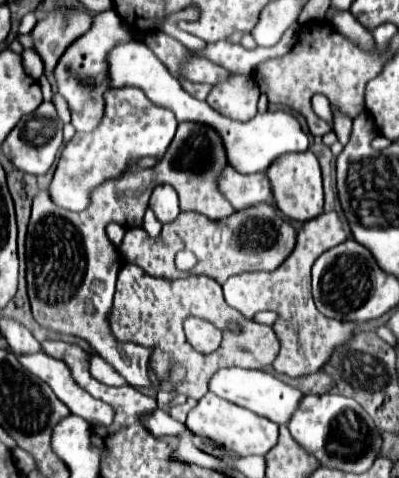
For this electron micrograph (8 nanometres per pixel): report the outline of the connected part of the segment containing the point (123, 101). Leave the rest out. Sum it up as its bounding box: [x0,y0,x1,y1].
[50,88,178,210]

